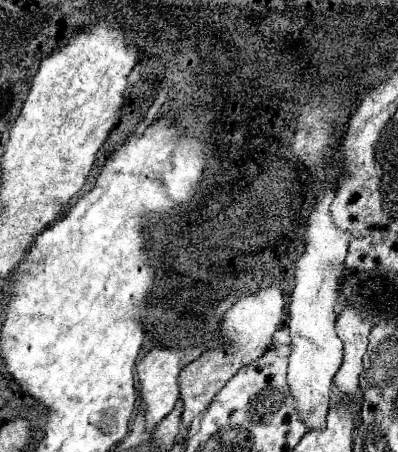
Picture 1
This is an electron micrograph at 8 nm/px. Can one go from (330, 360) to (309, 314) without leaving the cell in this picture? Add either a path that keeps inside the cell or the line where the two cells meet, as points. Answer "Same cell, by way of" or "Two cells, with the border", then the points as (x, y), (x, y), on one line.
Same cell, by way of (331, 359)

